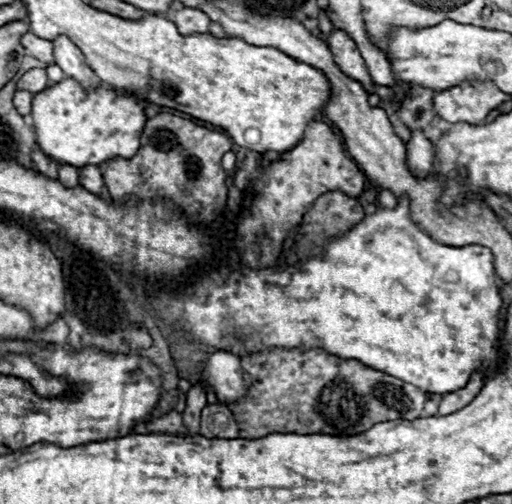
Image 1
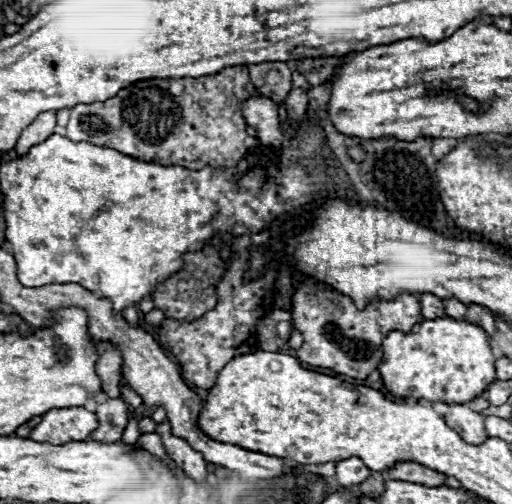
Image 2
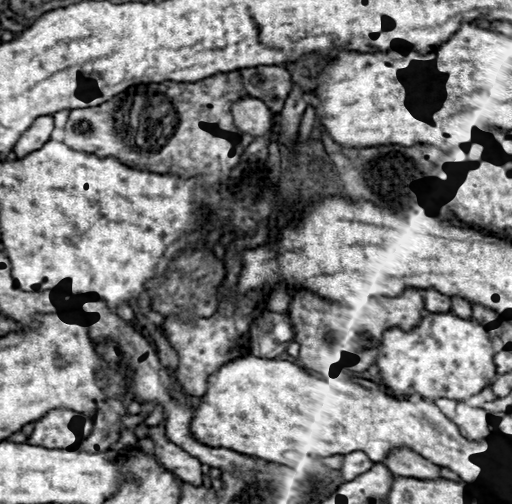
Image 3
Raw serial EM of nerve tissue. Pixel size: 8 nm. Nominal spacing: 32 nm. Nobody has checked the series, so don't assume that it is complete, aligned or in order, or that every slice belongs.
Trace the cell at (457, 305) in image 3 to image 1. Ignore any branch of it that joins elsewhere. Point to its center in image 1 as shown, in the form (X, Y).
(67, 176)

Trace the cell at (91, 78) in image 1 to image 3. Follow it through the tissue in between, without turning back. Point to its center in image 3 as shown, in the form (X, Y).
(475, 423)

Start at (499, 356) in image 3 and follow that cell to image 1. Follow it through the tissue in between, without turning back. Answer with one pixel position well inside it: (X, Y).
(22, 101)

